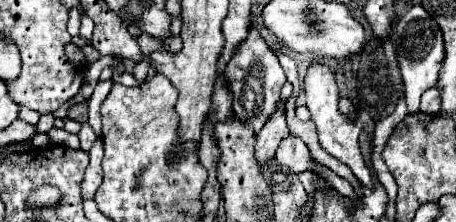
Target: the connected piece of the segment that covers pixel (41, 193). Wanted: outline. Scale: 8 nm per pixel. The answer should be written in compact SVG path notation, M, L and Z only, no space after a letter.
M40 186L40 188L36 188L30 194L28 204L34 204L34 206L54 206L54 204L58 204L58 200L60 200L58 188L54 188L54 186Z

